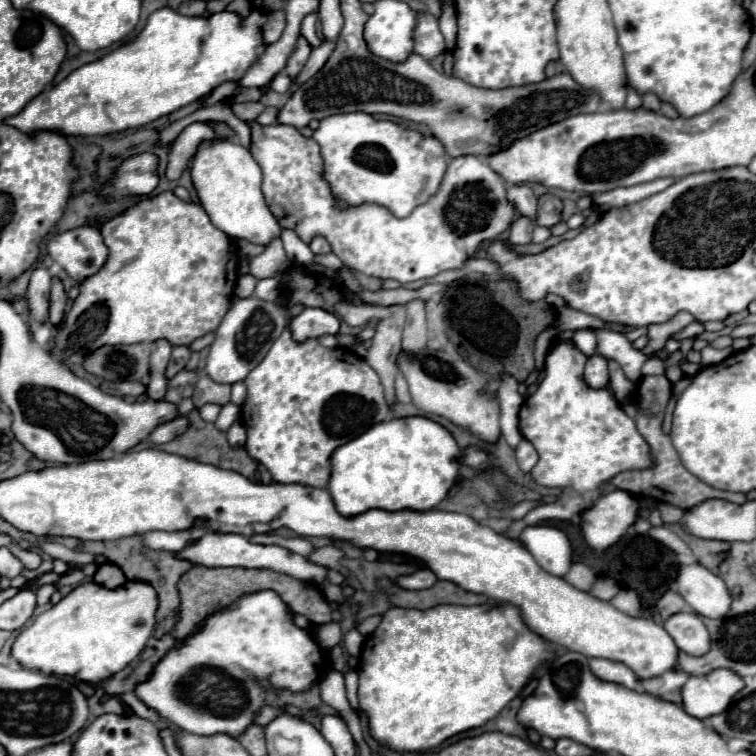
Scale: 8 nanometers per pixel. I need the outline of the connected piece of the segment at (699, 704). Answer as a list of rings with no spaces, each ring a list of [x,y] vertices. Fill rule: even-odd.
[[[719,668],[707,676],[689,676],[683,686],[683,708],[695,718],[721,714],[745,682],[737,672]]]

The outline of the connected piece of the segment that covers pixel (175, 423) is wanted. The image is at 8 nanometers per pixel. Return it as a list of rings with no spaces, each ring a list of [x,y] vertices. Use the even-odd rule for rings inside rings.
[[[177,416],[175,420],[171,420],[171,422],[161,424],[159,428],[155,428],[155,432],[151,432],[149,440],[151,440],[153,444],[165,444],[165,442],[173,440],[175,436],[179,436],[181,432],[185,432],[185,430],[187,430],[187,418]]]

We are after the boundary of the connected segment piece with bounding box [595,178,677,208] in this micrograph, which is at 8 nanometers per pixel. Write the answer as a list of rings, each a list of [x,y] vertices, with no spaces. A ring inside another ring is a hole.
[[[663,178],[663,180],[647,182],[647,184],[637,184],[635,188],[615,188],[611,192],[603,192],[603,194],[595,196],[595,202],[597,204],[607,204],[611,208],[629,206],[629,204],[635,204],[635,202],[647,198],[647,196],[653,196],[653,194],[665,190],[673,182],[677,182],[677,180],[675,178]]]

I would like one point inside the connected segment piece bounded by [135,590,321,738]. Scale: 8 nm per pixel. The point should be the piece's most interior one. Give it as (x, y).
(254, 642)

